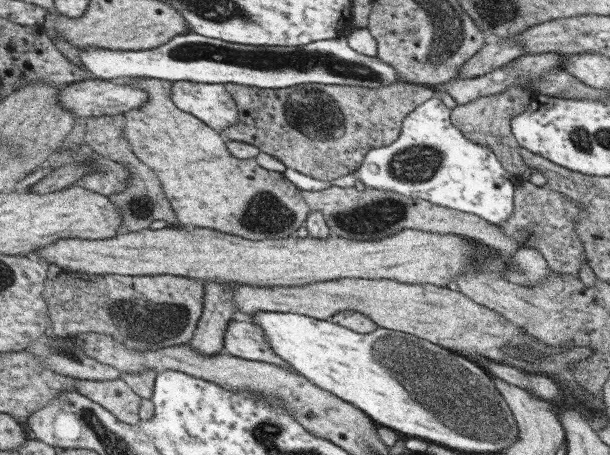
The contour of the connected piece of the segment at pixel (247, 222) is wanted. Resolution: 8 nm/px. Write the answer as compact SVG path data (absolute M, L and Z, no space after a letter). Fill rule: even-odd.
M128 78L128 84L142 88L148 94L148 104L124 114L124 140L134 158L158 178L162 194L180 226L210 228L258 242L290 238L306 224L304 218L310 208L302 198L302 190L284 178L284 174L262 170L254 158L234 158L216 130L176 108L170 82Z

